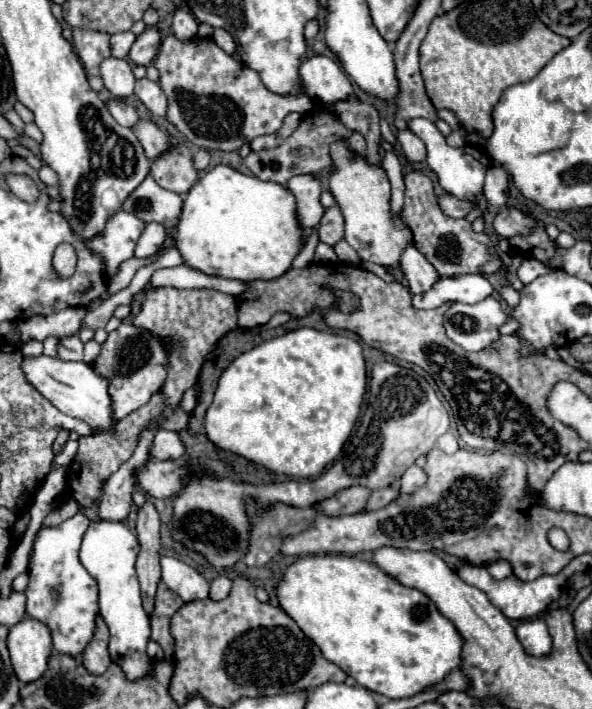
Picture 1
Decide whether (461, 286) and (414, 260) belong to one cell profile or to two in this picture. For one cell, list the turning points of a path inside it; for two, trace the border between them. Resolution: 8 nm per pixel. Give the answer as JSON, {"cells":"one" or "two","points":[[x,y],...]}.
{"cells":"two","points":[[411,294],[422,294],[426,293],[426,291],[431,291],[432,287],[435,287],[436,283],[441,278]]}

